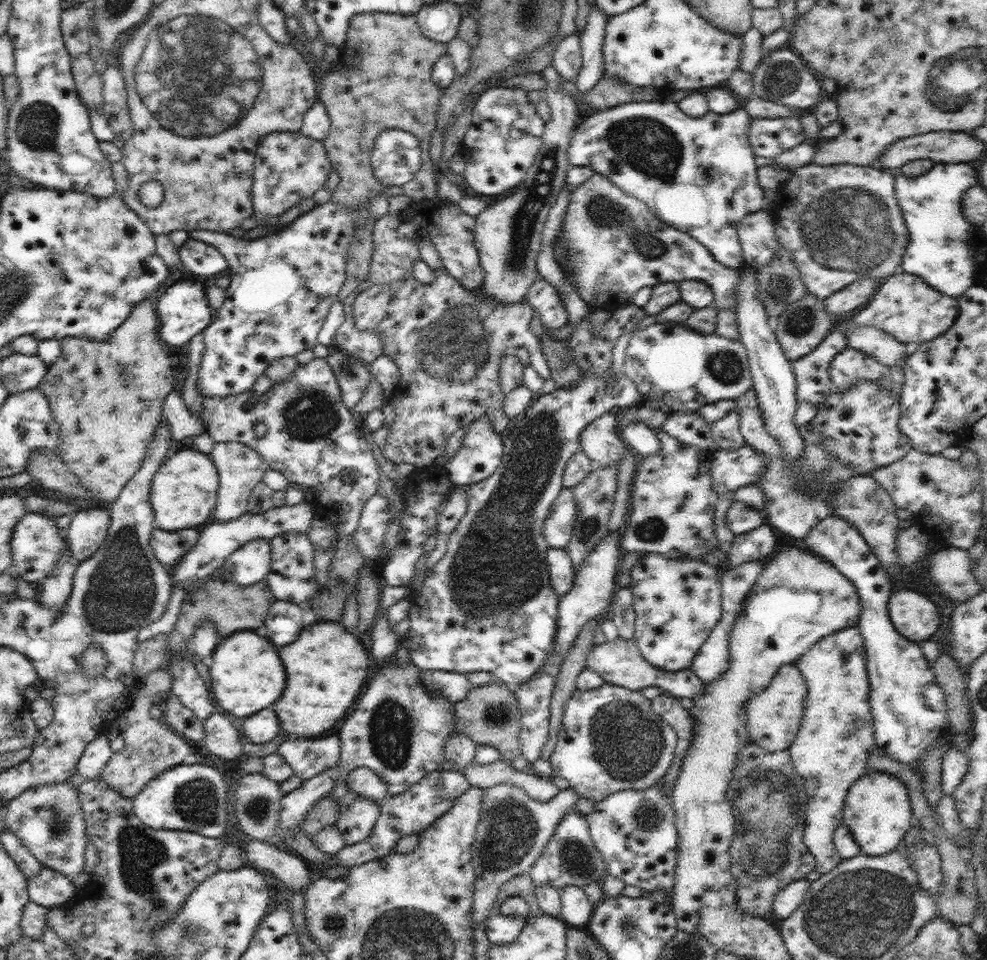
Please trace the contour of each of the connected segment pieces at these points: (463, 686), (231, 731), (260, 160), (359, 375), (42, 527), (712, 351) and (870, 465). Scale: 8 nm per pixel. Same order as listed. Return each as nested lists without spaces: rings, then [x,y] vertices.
[[[421,669],[423,685],[435,694],[441,694],[452,703],[466,698],[471,686],[466,674],[447,670]]]
[[[220,712],[212,713],[204,723],[205,748],[224,760],[234,760],[242,754],[239,730]]]
[[[300,131],[267,134],[258,143],[254,158],[253,216],[257,222],[264,223],[271,216],[284,214],[324,187],[332,170],[328,153],[321,141],[308,138]]]
[[[333,347],[326,358],[330,370],[334,372],[341,390],[341,398],[348,410],[354,411],[362,396],[366,394],[368,384],[372,382],[370,364],[346,353],[345,350]]]
[[[27,511],[14,527],[10,546],[13,558],[11,571],[37,588],[54,572],[59,558],[68,549],[65,531],[58,528],[56,518],[30,511]]]
[[[656,322],[644,329],[635,328],[630,332],[631,339],[625,350],[624,372],[640,392],[636,406],[664,408],[667,414],[676,411],[696,413],[700,407],[716,401],[736,401],[752,389],[753,380],[747,350],[738,338],[726,338],[715,332],[702,335],[685,324],[670,322]]]
[[[858,382],[846,394],[832,392],[820,412],[811,421],[822,435],[827,451],[842,464],[849,464],[860,475],[870,475],[881,466],[898,462],[906,456],[913,444],[899,428],[902,407],[900,396],[888,392],[874,382]]]

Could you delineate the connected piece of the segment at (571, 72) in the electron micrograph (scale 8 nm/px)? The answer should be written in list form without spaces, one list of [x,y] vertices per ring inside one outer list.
[[[575,32],[570,36],[565,36],[556,45],[551,64],[561,74],[564,80],[576,81],[583,65],[580,44],[581,38],[579,35],[579,32]]]

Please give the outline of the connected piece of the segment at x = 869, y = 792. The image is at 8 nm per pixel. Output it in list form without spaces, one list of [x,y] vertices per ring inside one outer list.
[[[864,773],[850,786],[844,803],[843,823],[864,855],[878,857],[893,852],[915,822],[906,783],[888,773]]]

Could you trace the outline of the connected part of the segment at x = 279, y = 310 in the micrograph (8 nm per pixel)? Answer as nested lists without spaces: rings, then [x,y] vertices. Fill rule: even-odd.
[[[376,192],[375,195],[361,204],[359,208],[347,208],[347,206],[338,206],[332,199],[324,204],[317,204],[310,212],[303,214],[300,218],[297,218],[294,222],[285,225],[279,233],[270,234],[264,238],[259,237],[257,239],[244,240],[240,237],[234,237],[233,235],[228,235],[228,233],[222,232],[212,232],[211,230],[196,229],[191,233],[191,237],[196,240],[201,240],[215,246],[220,254],[226,259],[227,269],[229,270],[229,276],[231,278],[231,283],[226,288],[226,300],[222,303],[220,310],[214,312],[213,321],[202,331],[204,334],[205,342],[205,352],[202,358],[202,363],[199,365],[200,370],[198,372],[198,382],[197,387],[201,395],[206,395],[206,397],[221,397],[226,398],[228,395],[238,395],[241,393],[246,393],[251,391],[256,383],[256,380],[260,378],[262,374],[265,374],[266,368],[274,363],[274,360],[284,358],[286,356],[296,357],[302,350],[313,350],[317,343],[317,336],[324,324],[325,318],[329,313],[329,308],[332,303],[338,299],[338,295],[341,286],[346,280],[346,261],[347,254],[349,253],[349,246],[353,241],[353,236],[355,233],[355,228],[357,224],[362,219],[374,219],[375,222],[383,214],[388,212],[388,196],[380,192]]]

